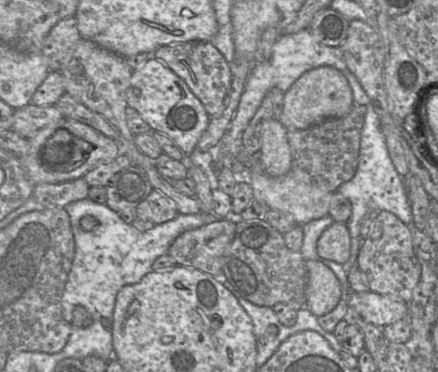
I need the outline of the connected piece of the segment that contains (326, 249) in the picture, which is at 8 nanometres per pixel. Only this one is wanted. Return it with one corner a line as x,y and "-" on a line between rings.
334,221
317,242
318,255
344,265
351,254
351,237
347,223

